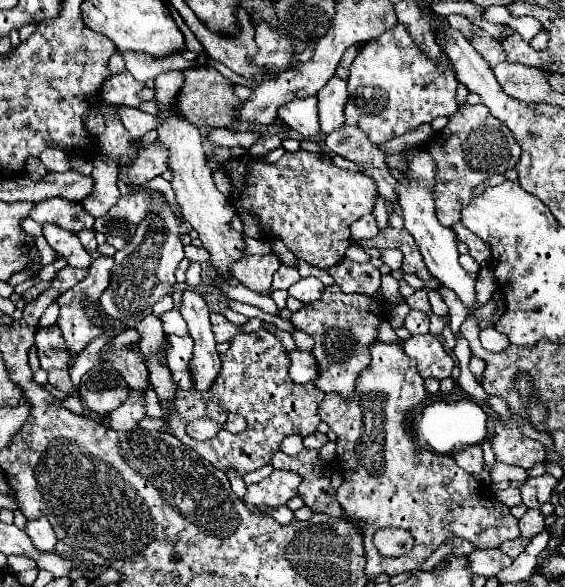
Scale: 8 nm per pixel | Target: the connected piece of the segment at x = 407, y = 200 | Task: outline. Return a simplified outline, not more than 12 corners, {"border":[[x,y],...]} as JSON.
{"border":[[401,152],[397,184],[405,230],[429,272],[473,310],[475,276],[457,258],[455,232],[433,206],[435,162]]}

